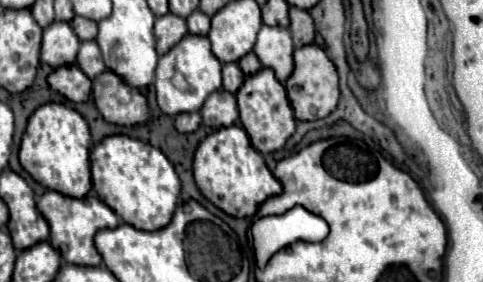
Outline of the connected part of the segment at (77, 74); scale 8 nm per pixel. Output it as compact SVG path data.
M74 64L56 68L48 76L48 84L52 90L60 92L72 102L86 102L90 100L90 94L92 94L90 78L84 76L84 72L80 72L80 68L76 68Z

